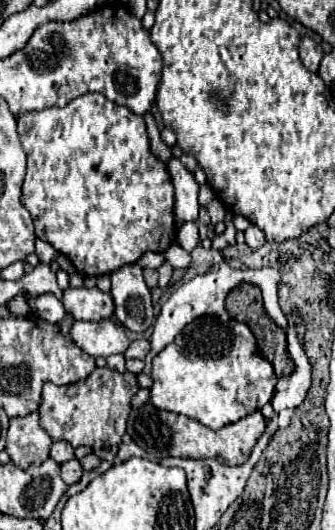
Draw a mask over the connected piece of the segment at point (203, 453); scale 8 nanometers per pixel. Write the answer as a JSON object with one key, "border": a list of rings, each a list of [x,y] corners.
{"border":[[[150,402],[142,404],[140,408],[132,408],[128,416],[128,434],[132,440],[146,450],[152,458],[166,458],[166,456],[180,456],[180,458],[218,458],[224,464],[238,466],[248,460],[252,446],[264,432],[264,416],[260,412],[248,414],[234,424],[226,424],[220,430],[210,430],[198,420],[192,420],[182,414],[158,410]]]}

